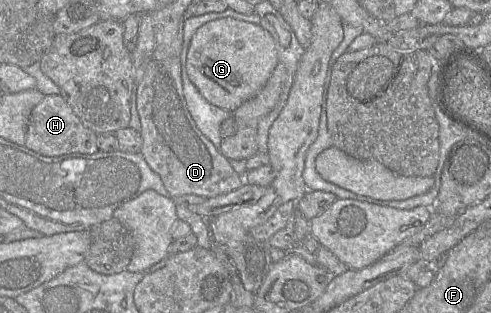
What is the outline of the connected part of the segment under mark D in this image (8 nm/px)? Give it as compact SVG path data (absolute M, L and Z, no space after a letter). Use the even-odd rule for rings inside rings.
M179 56L164 60L152 58L149 61L137 87L136 106L142 138L139 152L149 167L160 176L171 198L183 194L196 194L205 198L214 197L231 192L245 183L244 178L234 171L229 159L224 157L219 149L199 131L193 121L183 96Z

